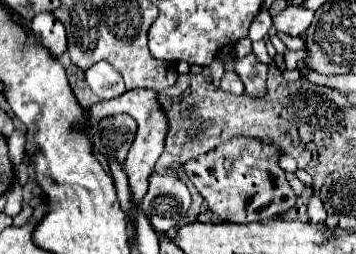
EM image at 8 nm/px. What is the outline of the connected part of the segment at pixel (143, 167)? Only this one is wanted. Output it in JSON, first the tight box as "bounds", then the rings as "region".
{"bounds":[88,89,166,205],"region":[[[134,89],[134,91],[126,91],[124,95],[110,99],[110,101],[102,101],[98,105],[94,105],[88,115],[90,115],[90,125],[93,127],[98,124],[102,117],[110,117],[119,113],[126,113],[130,117],[136,119],[138,123],[138,131],[134,137],[134,143],[130,147],[128,159],[124,163],[124,173],[128,177],[128,185],[130,185],[130,193],[132,193],[132,203],[138,205],[148,189],[148,177],[154,171],[154,163],[158,161],[162,149],[164,149],[164,137],[166,137],[166,117],[162,117],[162,109],[156,101],[156,93],[148,91],[148,89]]]}

